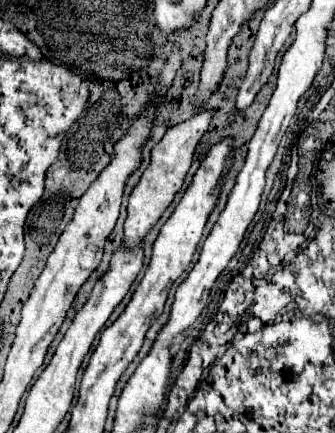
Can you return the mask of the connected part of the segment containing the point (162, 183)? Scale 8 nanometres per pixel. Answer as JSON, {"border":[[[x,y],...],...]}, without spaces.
{"border":[[[206,109],[198,115],[194,115],[192,119],[170,127],[166,131],[166,135],[150,151],[150,165],[142,173],[140,181],[136,183],[136,187],[132,189],[130,199],[128,199],[128,217],[126,217],[126,223],[124,223],[124,245],[128,249],[134,249],[134,247],[142,245],[148,231],[156,225],[156,221],[162,217],[166,207],[172,203],[174,195],[180,191],[180,187],[184,183],[184,177],[186,177],[186,173],[192,165],[194,149],[200,143],[202,135],[206,133],[208,125],[212,123],[214,113],[216,113],[216,109]]]}

